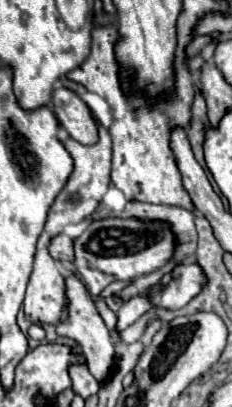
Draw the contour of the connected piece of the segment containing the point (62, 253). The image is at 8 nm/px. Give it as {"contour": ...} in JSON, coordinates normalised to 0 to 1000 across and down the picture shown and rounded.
{"contour":[[[246,575],[211,595],[211,624],[237,639],[315,639],[315,590],[289,585],[280,575]]]}

